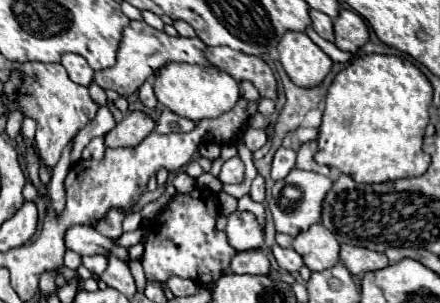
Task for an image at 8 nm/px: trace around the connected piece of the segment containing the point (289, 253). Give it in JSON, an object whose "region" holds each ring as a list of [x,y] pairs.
{"region":[[[273,245],[273,255],[277,259],[277,265],[283,269],[283,271],[289,271],[289,273],[297,273],[301,267],[303,267],[303,259],[301,255],[291,249],[291,247],[279,247],[279,245]]]}

